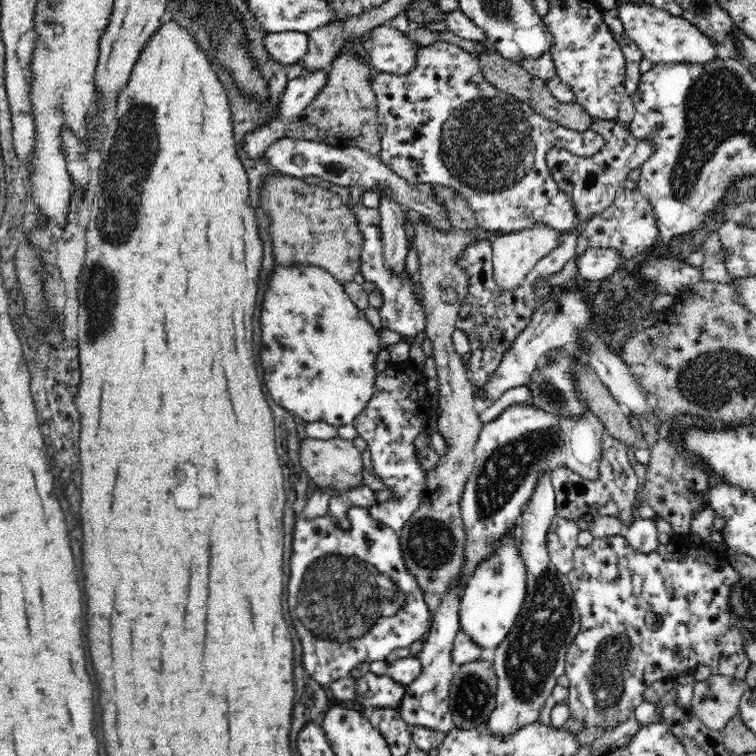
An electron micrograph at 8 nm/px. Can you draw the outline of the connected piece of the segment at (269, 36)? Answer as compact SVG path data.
M304 32L266 33L263 43L274 61L290 66L302 63L308 50L309 38Z

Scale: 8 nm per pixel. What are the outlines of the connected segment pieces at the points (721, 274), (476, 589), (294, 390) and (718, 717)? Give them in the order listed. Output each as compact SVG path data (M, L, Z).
M711 231L704 237L701 249L704 252L704 262L700 266L701 281L730 285L734 279L729 275L721 256L722 246L717 231Z
M518 524L510 536L506 536L490 560L476 568L464 587L459 604L459 622L462 631L477 648L498 648L507 637L519 617L525 598L524 564L521 564L518 547L521 546Z
M282 266L274 267L274 272L270 276L268 289L264 294L264 302L262 302L262 310L260 310L260 366L264 371L264 382L270 392L270 396L276 404L282 406L288 412L298 414L308 423L316 421L324 421L334 426L344 426L353 423L355 418L364 410L368 402L372 399L375 391L375 380L377 377L374 364L376 358L384 346L380 342L377 331L374 330L372 324L366 318L366 313L360 310L356 304L350 299L350 296L344 291L343 285L338 283L326 270L318 266Z
M710 675L704 681L696 681L693 688L691 706L698 720L706 727L714 730L722 730L726 723L737 714L737 707L741 695L748 688L746 684L737 684L736 681L724 676Z

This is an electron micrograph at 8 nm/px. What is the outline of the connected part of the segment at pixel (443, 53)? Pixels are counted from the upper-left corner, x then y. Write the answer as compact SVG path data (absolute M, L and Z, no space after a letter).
M436 41L424 48L418 48L416 52L416 61L414 68L405 72L402 75L390 74L387 72L376 72L371 79L373 94L376 97L377 117L379 120L379 134L381 137L381 153L379 158L392 172L401 176L405 181L411 185L414 184L440 184L442 186L450 186L453 188L464 200L468 201L470 208L475 213L475 219L478 228L489 231L494 234L498 230L504 232L518 231L522 227L533 226L534 223L542 222L548 223L552 227L556 227L560 231L576 233L576 236L584 235L589 238L590 247L608 247L619 250L619 253L624 255L626 259L630 260L634 256L638 256L642 250L651 248L659 237L658 223L656 222L653 206L648 198L637 192L637 189L620 188L616 193L615 199L610 206L607 206L602 211L596 211L591 215L585 217L578 217L578 213L574 209L574 203L570 201L570 197L564 190L560 190L558 183L552 178L549 168L547 167L547 154L552 148L566 149L580 157L591 157L593 154L599 152L600 149L606 146L606 137L598 134L591 128L586 132L578 132L570 130L565 126L560 126L559 123L544 118L541 114L534 111L528 103L522 102L520 99L506 94L498 90L495 86L483 77L483 68L480 67L479 59L462 50L457 45L447 41Z

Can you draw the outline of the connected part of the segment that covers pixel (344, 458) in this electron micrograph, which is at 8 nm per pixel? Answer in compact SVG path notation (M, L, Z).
M340 437L328 440L305 438L301 440L298 451L301 467L318 488L326 491L336 489L342 493L364 485L361 453L353 441Z

